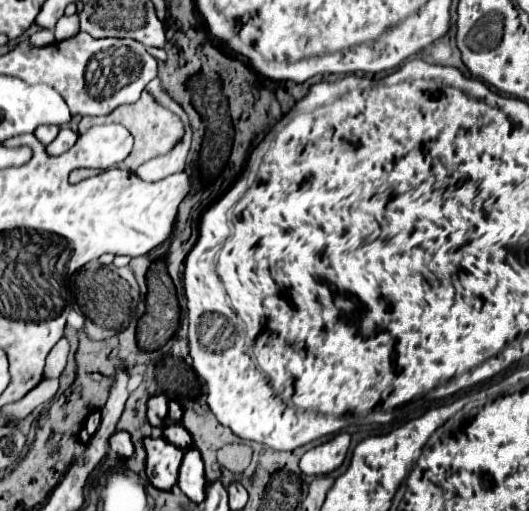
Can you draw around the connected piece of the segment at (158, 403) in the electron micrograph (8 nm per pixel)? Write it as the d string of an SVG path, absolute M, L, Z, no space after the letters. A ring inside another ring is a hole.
M158 394L158 396L150 398L150 402L148 402L148 422L152 424L152 428L164 428L166 416L168 416L166 396Z

